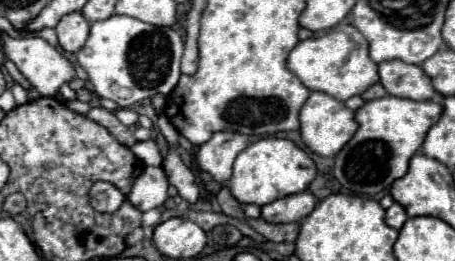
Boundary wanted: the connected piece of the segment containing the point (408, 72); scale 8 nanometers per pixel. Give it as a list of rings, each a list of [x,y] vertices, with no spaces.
[[[399,59],[383,61],[379,63],[379,77],[381,77],[381,85],[387,89],[389,95],[405,97],[413,101],[425,101],[435,97],[431,79],[417,65],[403,63]]]

